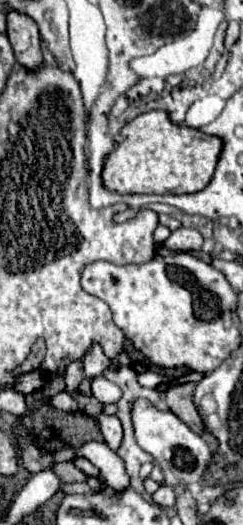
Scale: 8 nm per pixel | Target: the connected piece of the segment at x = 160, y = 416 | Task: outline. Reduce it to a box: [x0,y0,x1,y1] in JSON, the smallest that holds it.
[132,397,212,487]

